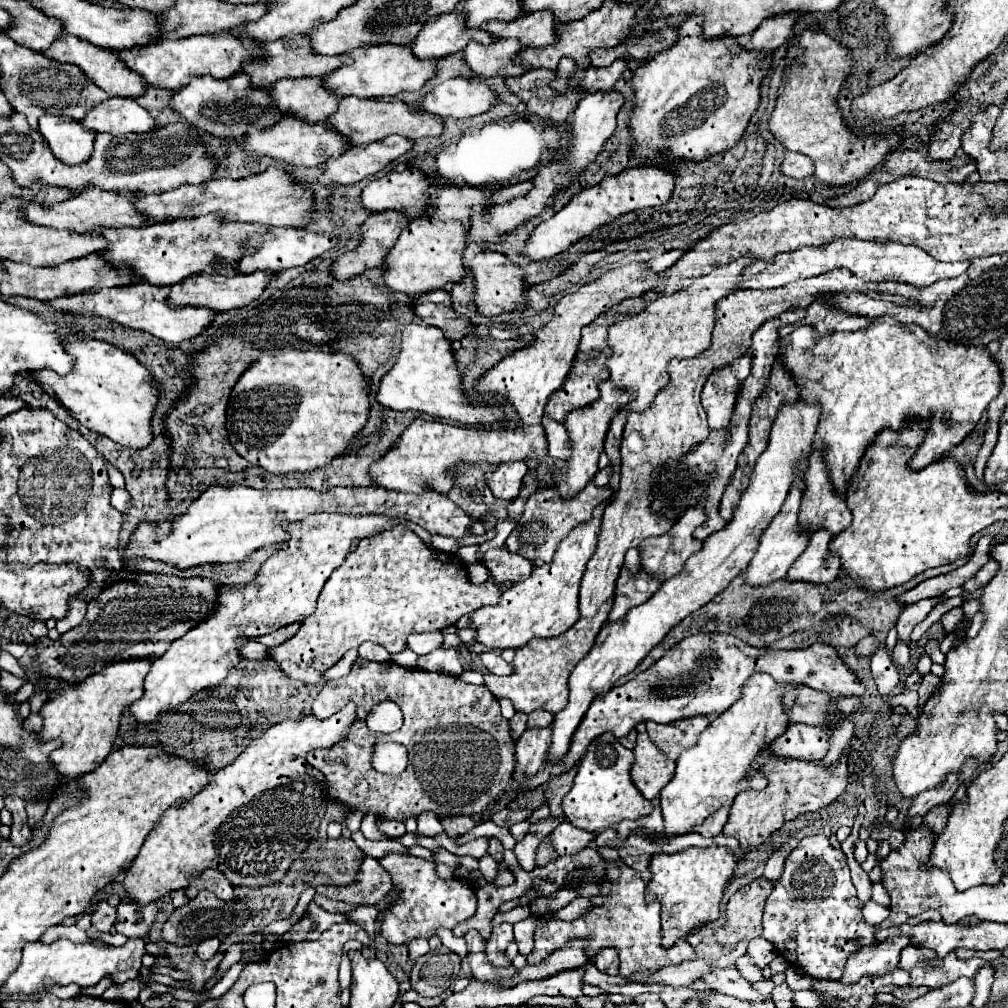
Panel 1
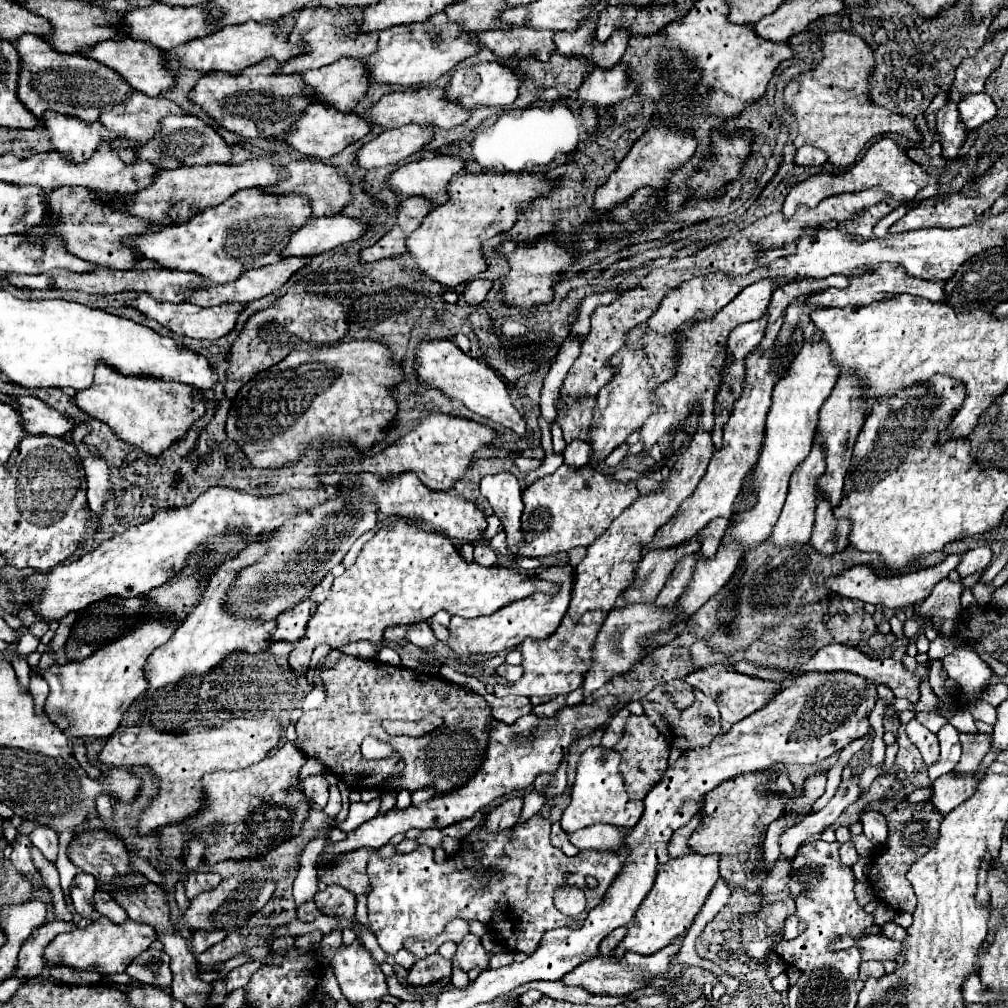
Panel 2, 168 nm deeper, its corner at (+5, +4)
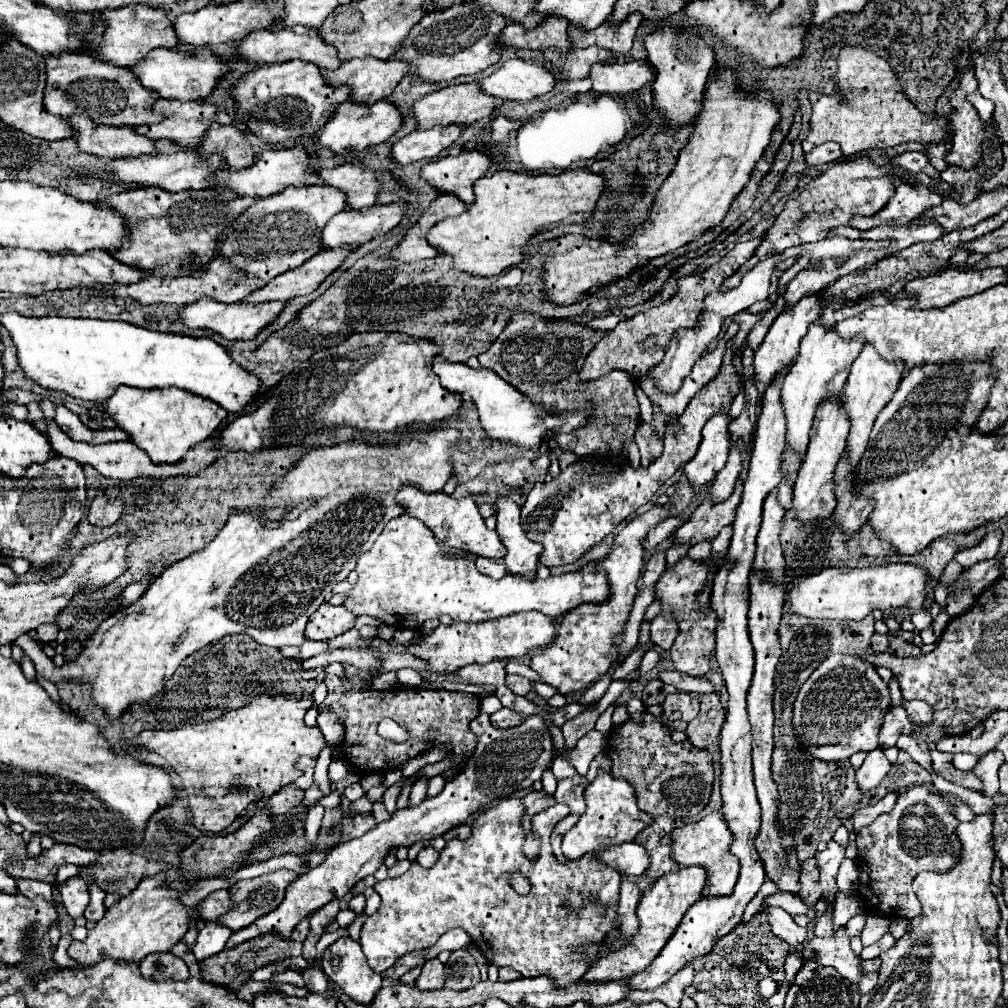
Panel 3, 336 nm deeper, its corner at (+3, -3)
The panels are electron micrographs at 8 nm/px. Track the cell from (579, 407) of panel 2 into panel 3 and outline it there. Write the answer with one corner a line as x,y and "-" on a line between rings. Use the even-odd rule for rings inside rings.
512,314
502,334
490,344
490,348
478,356
482,368
494,370
508,384
520,390
536,406
548,412
586,412
586,424
568,432
554,434
560,450
574,452
578,456
598,454
608,456
622,450
626,440
634,438
636,424
640,424
638,400
632,382
626,372
612,370
600,380
580,384
578,372
584,358
604,334
592,332
582,324
570,320
546,320
538,314

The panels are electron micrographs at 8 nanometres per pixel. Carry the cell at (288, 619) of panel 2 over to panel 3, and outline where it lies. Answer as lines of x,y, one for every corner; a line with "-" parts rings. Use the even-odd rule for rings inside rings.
324,602
310,618
310,640
330,640
354,626
352,614
344,606

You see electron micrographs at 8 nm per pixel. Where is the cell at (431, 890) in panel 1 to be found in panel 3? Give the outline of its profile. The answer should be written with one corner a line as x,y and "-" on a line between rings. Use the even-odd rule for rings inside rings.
518,798
500,800
500,804
488,808
472,822
472,836
468,840
464,842
450,840
446,848
440,852
440,858
432,868
422,868
418,862
412,862
406,874
376,882
374,890
380,894
382,904
372,916
366,918
366,924
362,926
360,932
360,946
368,958
370,968
382,974
388,968
392,968
392,964
402,954
436,944
438,938
452,928
464,928
474,940
474,944
480,948
480,952
486,956
488,964
494,964
498,968
512,966
524,978
552,976
558,978
558,984
562,986
580,980
590,966
580,964
582,960
578,956
578,950
574,948
580,948
580,944
594,940
594,930
604,930
614,924
622,876
618,870
604,866
598,858
594,858
594,854
586,854
566,864
560,864
556,860
550,848
550,828
554,828
568,812
570,812
568,806
554,804
532,818
532,832
536,834
536,838
540,838
540,854
536,858
528,858
522,850
526,832
520,826
520,816
524,814
524,806
520,804
-
514,872
520,872
530,880
528,896
520,896
510,886
510,876
-
568,888
574,888
584,896
584,908
578,914
572,914
562,906
562,898
566,896

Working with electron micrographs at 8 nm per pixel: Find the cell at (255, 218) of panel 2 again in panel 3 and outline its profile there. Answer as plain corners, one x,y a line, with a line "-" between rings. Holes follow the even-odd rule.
302,186
286,188
274,196
256,200
228,228
224,228
216,256
224,258
244,276
260,278
262,282
304,264
320,250
320,232
326,222
346,208
346,196
330,186

